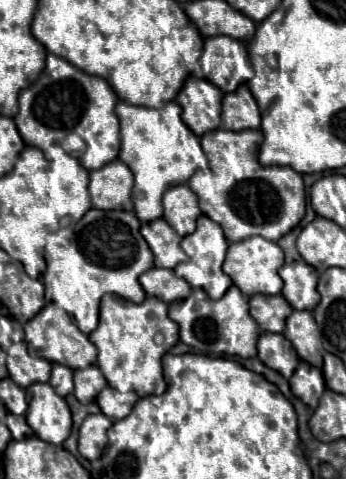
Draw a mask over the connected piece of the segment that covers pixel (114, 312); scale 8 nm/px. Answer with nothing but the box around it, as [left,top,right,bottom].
[88,295,178,397]

